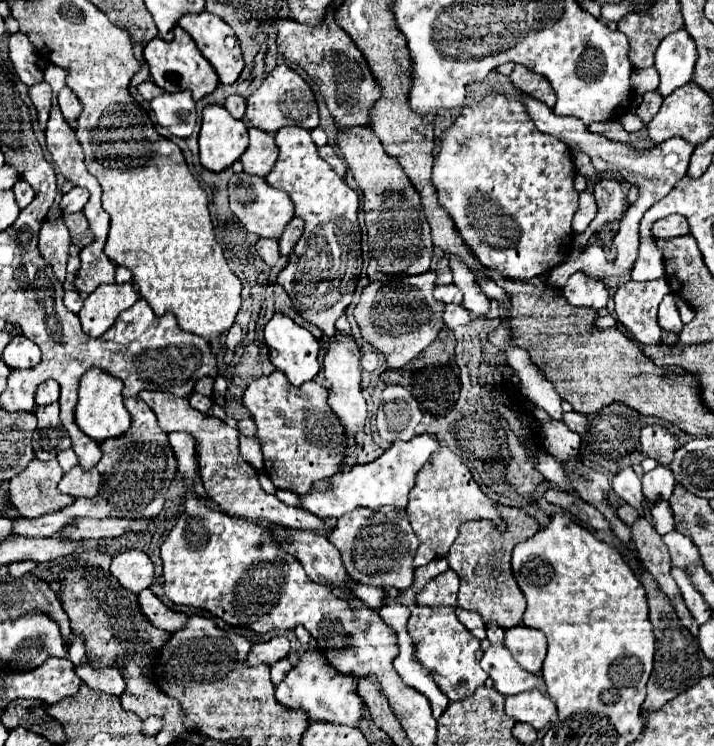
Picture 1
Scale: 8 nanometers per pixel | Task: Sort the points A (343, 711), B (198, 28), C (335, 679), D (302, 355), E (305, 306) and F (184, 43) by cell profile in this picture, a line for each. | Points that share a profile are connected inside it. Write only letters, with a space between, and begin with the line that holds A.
A C
B
D
E
F

